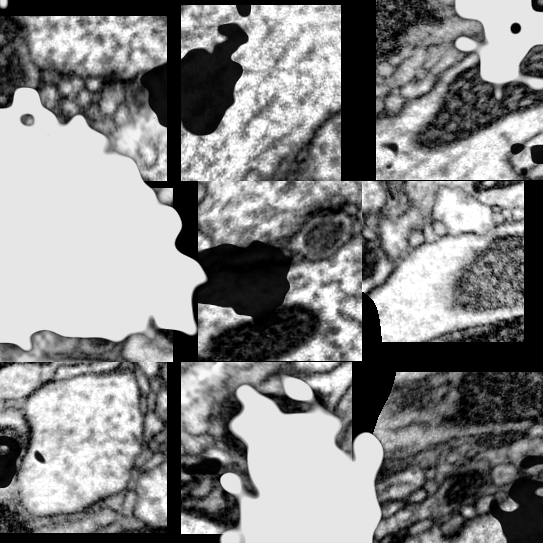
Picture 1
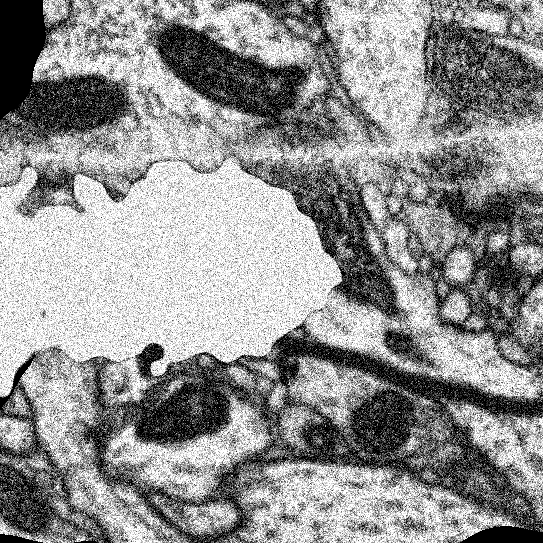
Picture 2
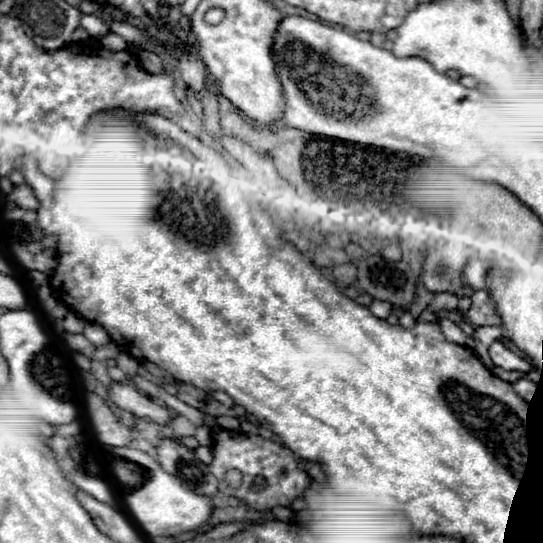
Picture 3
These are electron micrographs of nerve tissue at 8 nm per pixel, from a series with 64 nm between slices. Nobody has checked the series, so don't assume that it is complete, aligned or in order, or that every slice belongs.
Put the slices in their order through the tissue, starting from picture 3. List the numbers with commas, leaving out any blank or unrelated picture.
3, 1, 2

